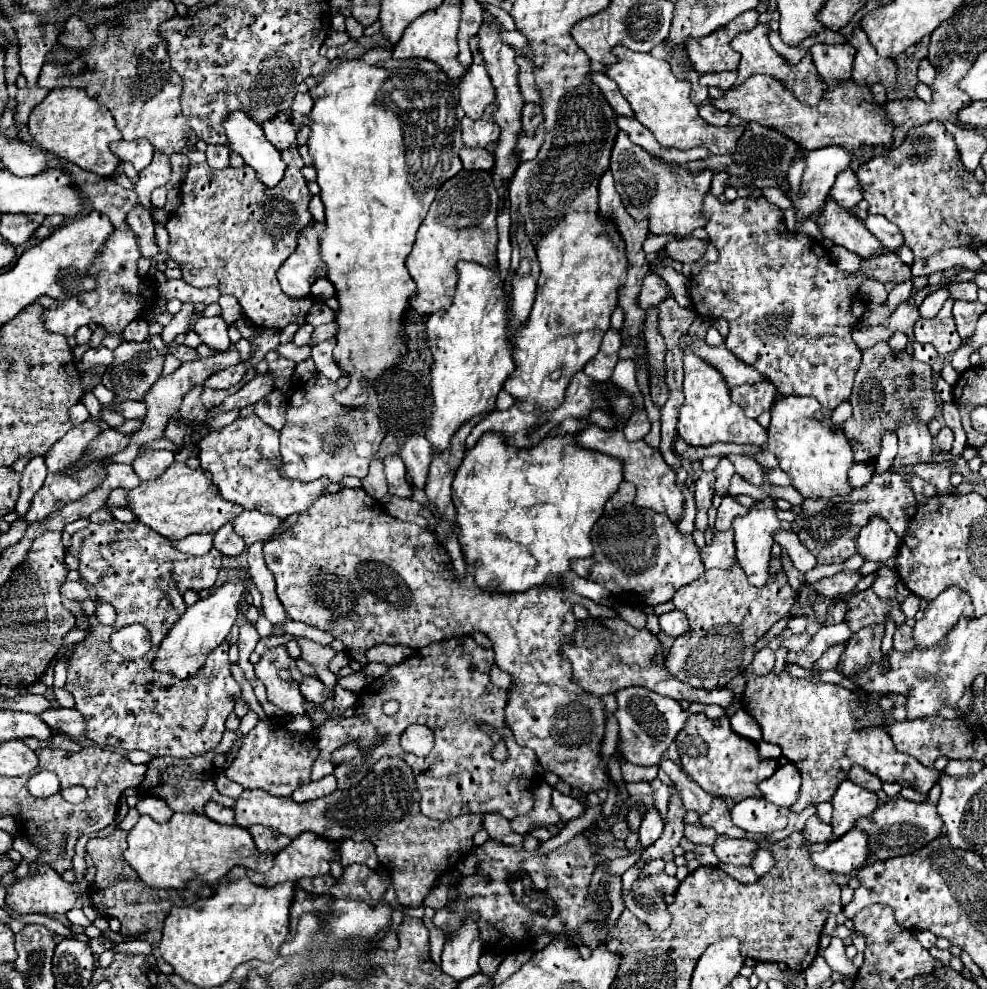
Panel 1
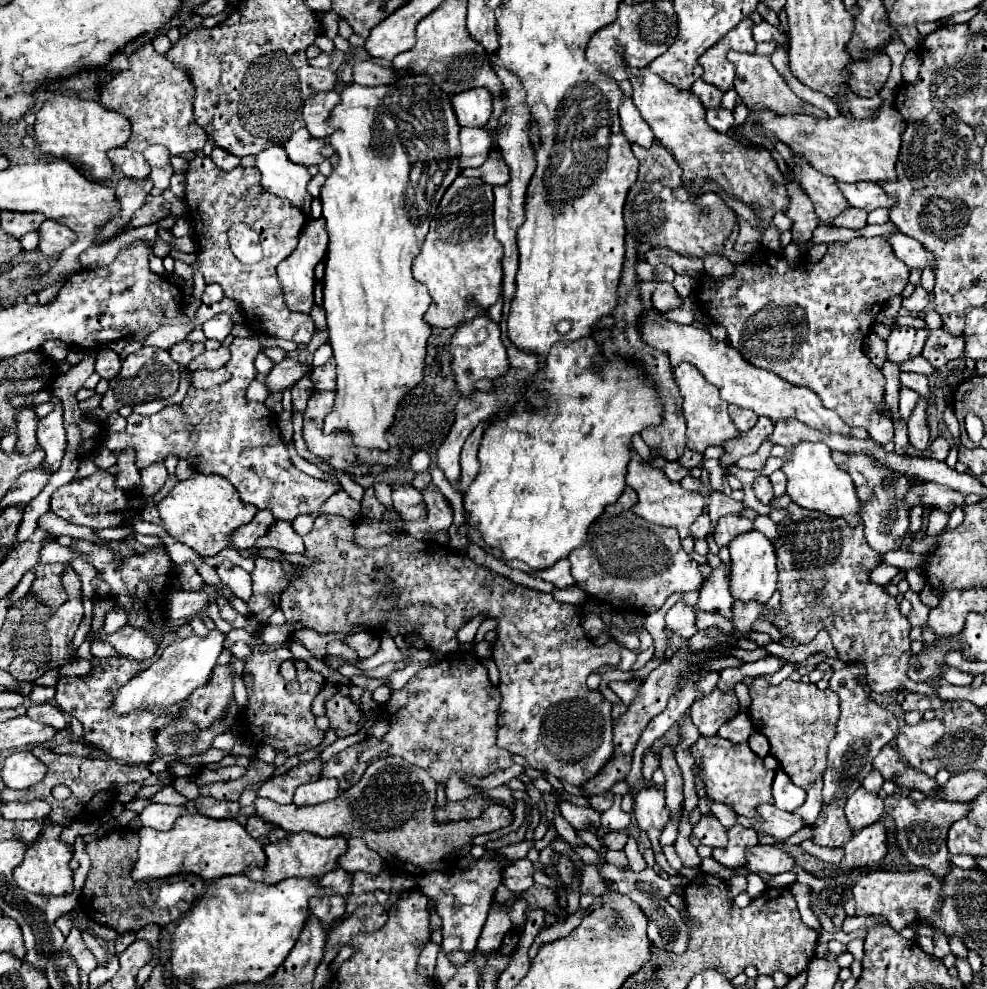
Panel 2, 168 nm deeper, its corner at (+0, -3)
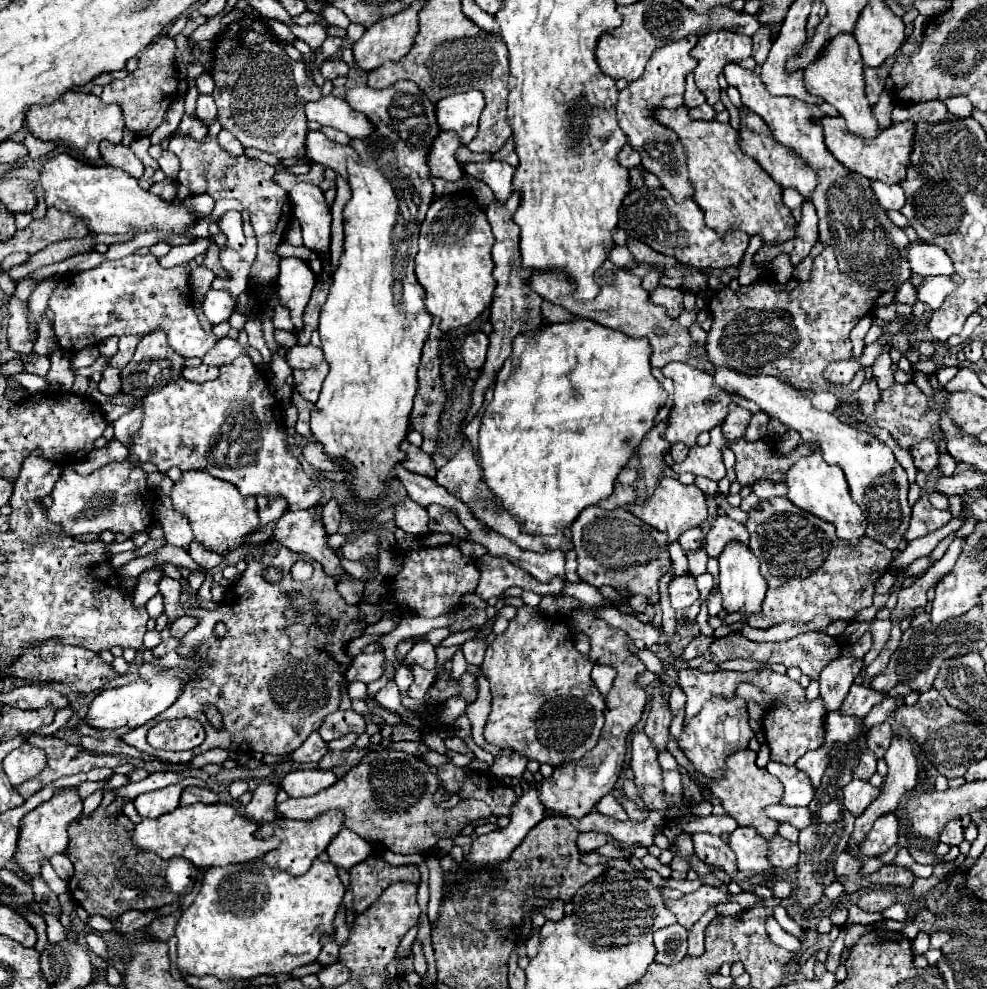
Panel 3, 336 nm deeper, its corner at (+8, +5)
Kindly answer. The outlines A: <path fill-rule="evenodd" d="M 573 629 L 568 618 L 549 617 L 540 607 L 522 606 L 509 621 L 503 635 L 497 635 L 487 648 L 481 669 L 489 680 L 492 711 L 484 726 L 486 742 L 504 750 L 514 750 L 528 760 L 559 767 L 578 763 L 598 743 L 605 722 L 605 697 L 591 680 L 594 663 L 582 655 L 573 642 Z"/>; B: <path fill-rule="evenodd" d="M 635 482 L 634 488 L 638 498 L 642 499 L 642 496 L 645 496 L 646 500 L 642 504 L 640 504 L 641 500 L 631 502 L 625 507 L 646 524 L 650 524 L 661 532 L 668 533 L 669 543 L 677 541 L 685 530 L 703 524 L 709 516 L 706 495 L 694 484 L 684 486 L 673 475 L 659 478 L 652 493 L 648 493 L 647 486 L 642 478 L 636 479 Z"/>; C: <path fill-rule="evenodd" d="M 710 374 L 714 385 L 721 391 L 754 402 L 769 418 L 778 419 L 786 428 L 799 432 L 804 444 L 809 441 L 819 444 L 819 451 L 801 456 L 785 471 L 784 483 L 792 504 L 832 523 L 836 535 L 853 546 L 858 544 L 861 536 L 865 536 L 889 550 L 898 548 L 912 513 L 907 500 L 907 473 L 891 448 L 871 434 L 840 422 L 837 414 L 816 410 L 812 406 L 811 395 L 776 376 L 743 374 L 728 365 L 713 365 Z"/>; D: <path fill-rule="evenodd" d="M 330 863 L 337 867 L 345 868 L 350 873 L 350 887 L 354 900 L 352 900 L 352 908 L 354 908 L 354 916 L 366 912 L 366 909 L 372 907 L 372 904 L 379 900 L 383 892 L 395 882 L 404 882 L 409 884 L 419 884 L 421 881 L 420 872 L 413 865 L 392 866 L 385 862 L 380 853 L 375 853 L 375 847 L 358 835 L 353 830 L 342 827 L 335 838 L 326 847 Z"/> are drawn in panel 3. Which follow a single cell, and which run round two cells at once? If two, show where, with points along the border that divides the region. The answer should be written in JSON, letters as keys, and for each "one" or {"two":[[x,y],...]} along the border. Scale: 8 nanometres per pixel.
{"A":"one","B":"one","C":{"two":[[819,451],[827,462],[836,464],[842,470],[850,498],[863,513],[865,535]]},"D":{"two":[[375,853],[362,862],[356,863],[348,870]]}}

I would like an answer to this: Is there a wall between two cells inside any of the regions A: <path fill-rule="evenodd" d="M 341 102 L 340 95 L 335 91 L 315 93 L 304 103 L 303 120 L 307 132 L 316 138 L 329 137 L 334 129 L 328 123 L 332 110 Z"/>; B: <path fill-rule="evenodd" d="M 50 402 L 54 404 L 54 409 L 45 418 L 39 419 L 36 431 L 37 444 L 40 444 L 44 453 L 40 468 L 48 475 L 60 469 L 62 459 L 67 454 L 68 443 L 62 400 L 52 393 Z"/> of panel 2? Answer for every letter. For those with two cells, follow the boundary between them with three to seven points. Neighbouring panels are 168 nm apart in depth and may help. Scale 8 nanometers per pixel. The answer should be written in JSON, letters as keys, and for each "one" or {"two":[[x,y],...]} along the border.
{"A":"one","B":"one"}

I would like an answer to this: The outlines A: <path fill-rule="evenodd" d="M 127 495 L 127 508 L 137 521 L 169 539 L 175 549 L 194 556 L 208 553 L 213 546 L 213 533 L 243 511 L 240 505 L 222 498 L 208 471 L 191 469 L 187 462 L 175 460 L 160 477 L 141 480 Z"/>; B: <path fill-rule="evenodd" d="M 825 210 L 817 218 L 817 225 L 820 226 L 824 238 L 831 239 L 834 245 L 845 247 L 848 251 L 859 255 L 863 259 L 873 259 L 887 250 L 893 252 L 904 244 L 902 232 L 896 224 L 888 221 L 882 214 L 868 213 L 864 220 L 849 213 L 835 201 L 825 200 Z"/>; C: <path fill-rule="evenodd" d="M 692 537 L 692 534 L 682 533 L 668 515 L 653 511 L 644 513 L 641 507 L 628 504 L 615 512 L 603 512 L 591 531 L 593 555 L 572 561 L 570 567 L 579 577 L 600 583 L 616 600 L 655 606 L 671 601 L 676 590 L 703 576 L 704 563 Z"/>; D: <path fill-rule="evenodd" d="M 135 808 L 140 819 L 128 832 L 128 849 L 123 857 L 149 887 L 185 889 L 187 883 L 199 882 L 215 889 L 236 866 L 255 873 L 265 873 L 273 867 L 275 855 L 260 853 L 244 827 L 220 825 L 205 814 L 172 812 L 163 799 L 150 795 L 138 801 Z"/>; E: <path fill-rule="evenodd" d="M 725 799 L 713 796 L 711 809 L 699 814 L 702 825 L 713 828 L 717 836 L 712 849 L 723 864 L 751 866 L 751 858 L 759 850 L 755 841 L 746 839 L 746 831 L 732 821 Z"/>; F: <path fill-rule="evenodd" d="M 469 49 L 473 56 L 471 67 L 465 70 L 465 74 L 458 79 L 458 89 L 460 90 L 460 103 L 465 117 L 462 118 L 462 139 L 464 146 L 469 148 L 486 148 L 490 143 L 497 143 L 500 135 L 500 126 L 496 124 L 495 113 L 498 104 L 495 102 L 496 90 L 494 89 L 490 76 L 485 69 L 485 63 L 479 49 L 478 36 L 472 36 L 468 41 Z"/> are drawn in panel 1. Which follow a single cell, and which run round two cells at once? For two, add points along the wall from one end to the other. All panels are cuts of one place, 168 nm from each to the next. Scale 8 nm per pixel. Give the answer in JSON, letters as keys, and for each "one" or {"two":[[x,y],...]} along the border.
{"A":{"two":[[212,534],[210,532],[193,532],[171,542]]},"B":{"two":[[865,221],[865,227],[886,250]]},"C":"one","D":{"two":[[173,812],[171,817],[164,822],[158,822],[148,814],[140,816]]},"E":{"two":[[717,835],[731,837],[744,838]]},"F":{"two":[[494,102],[491,102],[484,109],[479,118],[465,116]]}}

